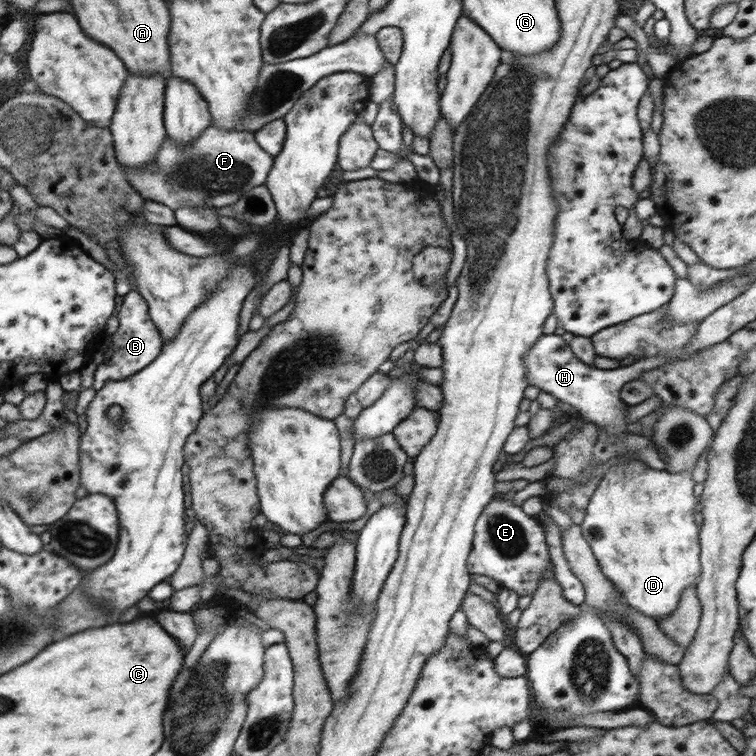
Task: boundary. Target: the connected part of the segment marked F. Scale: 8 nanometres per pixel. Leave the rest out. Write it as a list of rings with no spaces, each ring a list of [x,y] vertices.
[[[210,125],[188,146],[178,146],[178,144],[174,144],[174,140],[170,136],[166,136],[158,150],[154,164],[147,170],[139,169],[130,172],[127,180],[145,200],[154,200],[164,204],[167,208],[172,208],[172,211],[176,211],[186,204],[196,207],[221,208],[234,204],[244,192],[264,185],[273,165],[274,157],[258,145],[254,132],[224,130],[224,128]]]

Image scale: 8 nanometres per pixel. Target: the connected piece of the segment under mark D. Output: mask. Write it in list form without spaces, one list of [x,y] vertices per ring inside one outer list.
[[[612,460],[587,504],[580,525],[601,571],[620,590],[623,601],[657,621],[670,616],[678,608],[682,592],[695,586],[702,572],[699,559],[701,526],[694,521],[699,497],[694,494],[694,486],[696,483],[690,471],[671,473],[662,466]]]

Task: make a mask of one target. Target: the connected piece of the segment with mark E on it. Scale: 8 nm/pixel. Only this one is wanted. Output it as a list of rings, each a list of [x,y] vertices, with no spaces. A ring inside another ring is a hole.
[[[496,496],[482,510],[475,524],[475,535],[467,558],[468,572],[482,574],[514,590],[518,596],[533,594],[540,578],[550,568],[551,556],[542,523],[526,514],[522,507]]]

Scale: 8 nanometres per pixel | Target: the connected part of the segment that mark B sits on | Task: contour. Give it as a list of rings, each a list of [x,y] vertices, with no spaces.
[[[130,291],[120,301],[119,327],[112,335],[111,346],[103,353],[103,362],[97,366],[94,373],[93,388],[98,391],[106,382],[126,380],[128,376],[146,368],[162,351],[164,344],[162,334],[158,332],[149,315],[145,299],[138,291]]]

